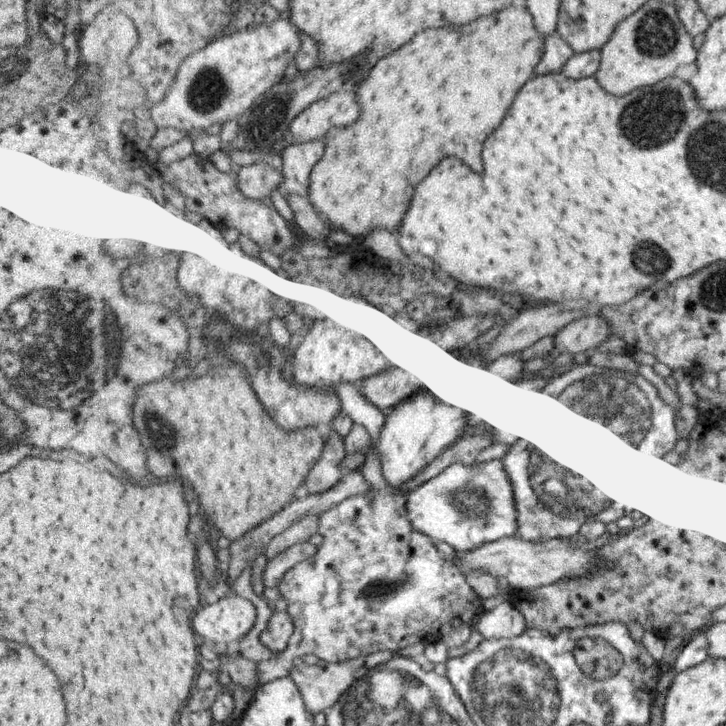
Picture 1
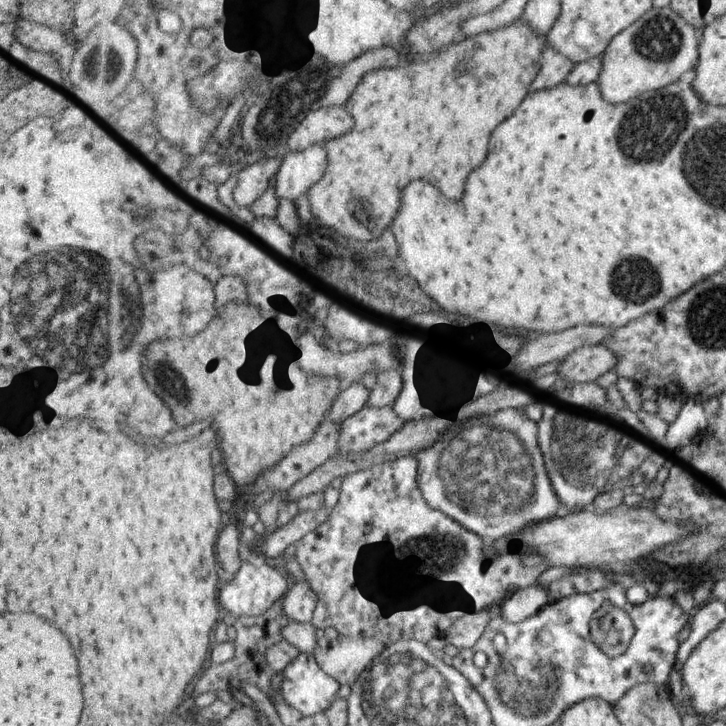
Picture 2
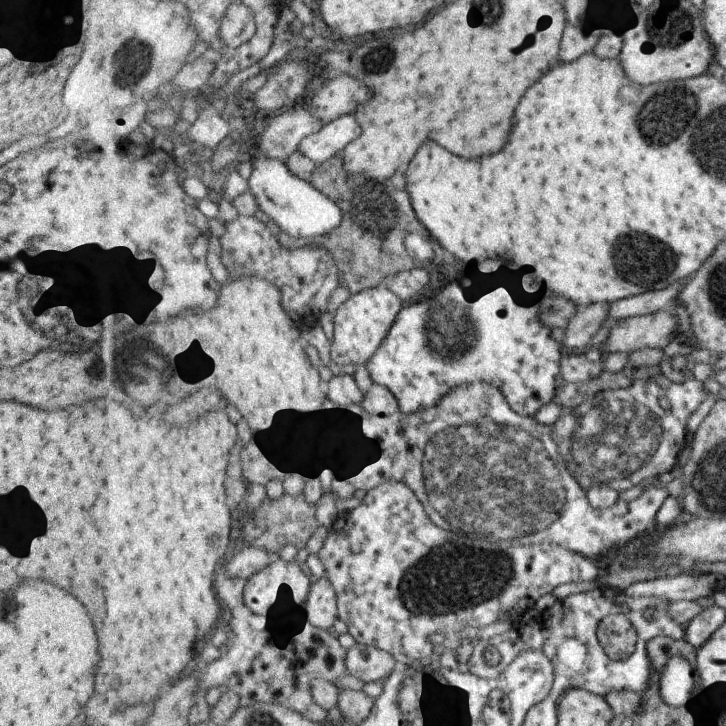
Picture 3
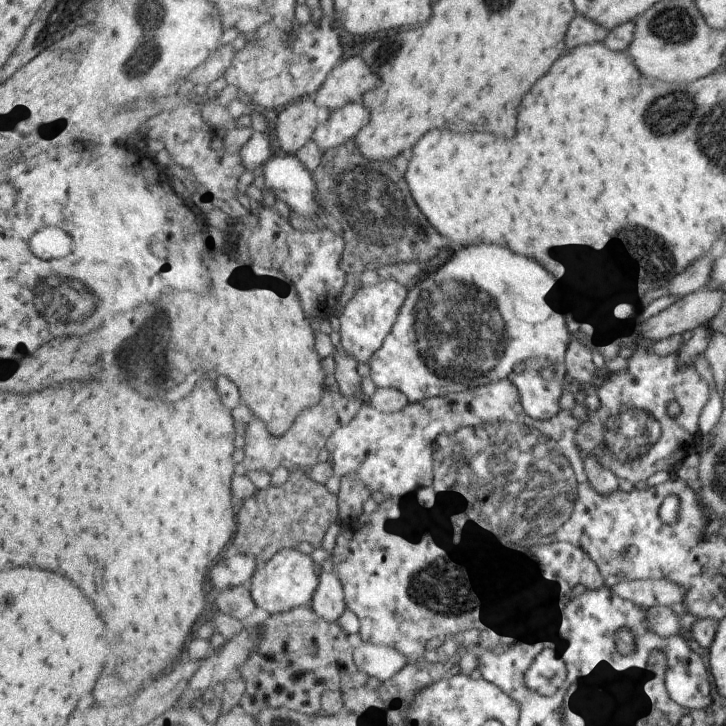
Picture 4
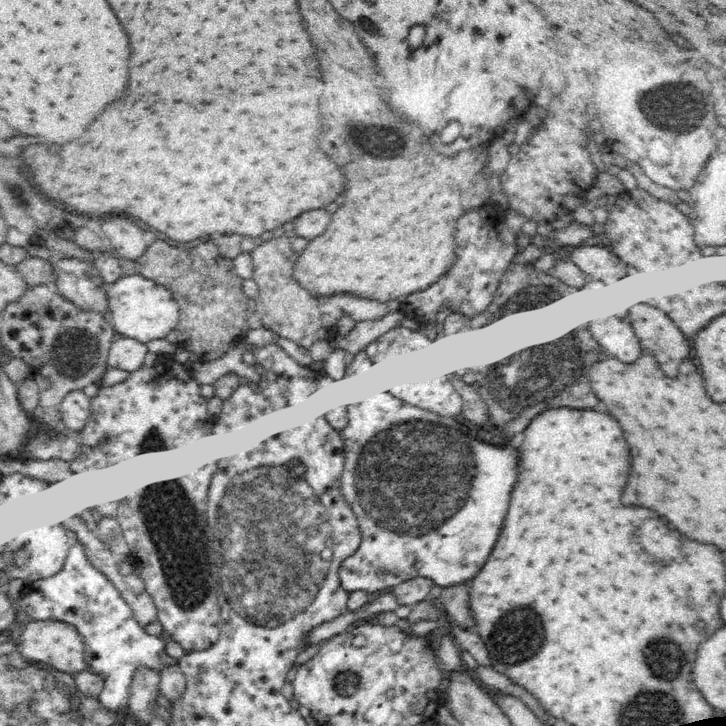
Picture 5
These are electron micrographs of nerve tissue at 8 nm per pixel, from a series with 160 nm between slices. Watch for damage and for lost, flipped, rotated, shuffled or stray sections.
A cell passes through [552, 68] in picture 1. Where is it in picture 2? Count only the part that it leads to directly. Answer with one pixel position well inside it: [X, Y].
[556, 69]

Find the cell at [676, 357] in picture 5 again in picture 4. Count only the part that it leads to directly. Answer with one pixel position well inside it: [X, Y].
[347, 83]

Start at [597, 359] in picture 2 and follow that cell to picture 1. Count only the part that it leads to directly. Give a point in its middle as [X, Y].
[591, 331]

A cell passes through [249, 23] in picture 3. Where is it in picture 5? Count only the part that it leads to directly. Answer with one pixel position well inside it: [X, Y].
[654, 241]

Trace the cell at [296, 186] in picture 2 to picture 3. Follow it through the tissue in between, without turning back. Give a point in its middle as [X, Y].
[334, 137]

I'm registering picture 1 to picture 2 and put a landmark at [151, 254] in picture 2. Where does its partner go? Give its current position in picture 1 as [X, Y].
[133, 289]

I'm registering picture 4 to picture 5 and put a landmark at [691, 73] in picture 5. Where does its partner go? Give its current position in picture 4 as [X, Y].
[126, 0]

